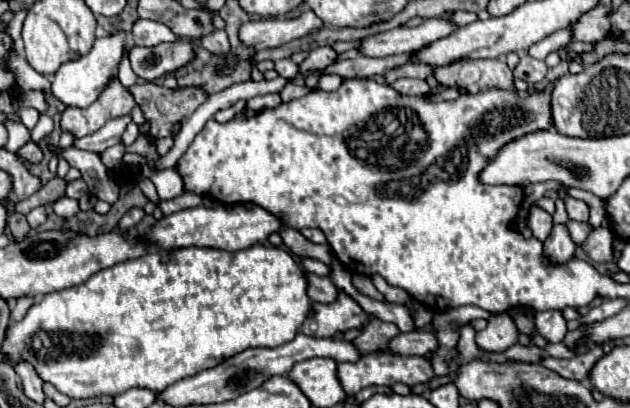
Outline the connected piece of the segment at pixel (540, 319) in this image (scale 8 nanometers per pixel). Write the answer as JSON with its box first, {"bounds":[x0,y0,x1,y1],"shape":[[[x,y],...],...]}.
{"bounds":[534,311,566,343],"shape":[[[542,311],[536,313],[534,317],[538,333],[548,341],[548,343],[560,343],[566,335],[566,321],[560,315],[560,311]]]}

